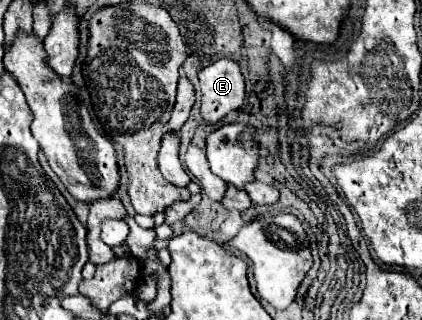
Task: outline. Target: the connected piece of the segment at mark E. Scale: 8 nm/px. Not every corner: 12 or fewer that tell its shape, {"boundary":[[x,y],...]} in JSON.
{"boundary":[[238,61],[200,73],[202,117],[224,119],[246,97]]}

